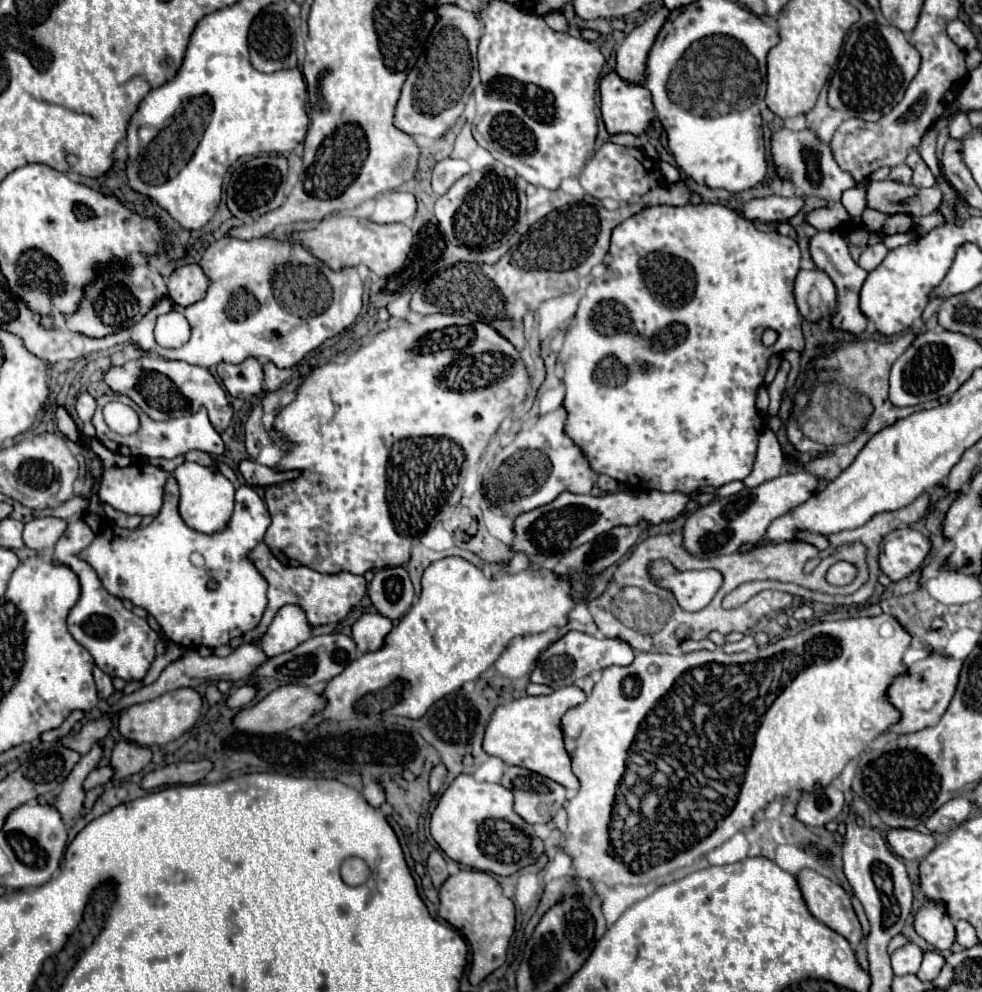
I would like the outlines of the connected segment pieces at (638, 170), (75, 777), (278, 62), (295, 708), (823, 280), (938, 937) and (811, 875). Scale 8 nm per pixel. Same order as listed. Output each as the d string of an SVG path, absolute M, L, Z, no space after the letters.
M605 142L593 154L593 158L585 164L579 176L583 190L591 194L593 198L599 198L599 200L613 198L619 202L627 202L633 196L643 196L645 192L649 192L651 188L659 184L657 180L659 180L659 170L657 170L657 164L649 156L645 156L637 148L625 148L625 146L617 146L611 142Z
M93 746L85 756L81 756L79 764L65 778L59 794L55 798L47 800L47 804L53 806L61 814L61 818L67 826L71 826L83 812L83 802L85 802L83 780L97 766L99 758L101 758L101 750L97 746Z
M281 2L269 4L259 12L259 16L253 20L249 30L249 52L251 52L251 64L259 72L277 72L277 70L289 70L297 66L295 56L295 22L287 14Z
M289 684L289 686L281 686L281 688L273 690L271 694L267 694L255 706L237 712L231 726L237 732L261 734L261 736L267 736L267 734L273 734L273 732L285 732L289 728L295 728L295 726L301 726L303 722L307 722L315 712L319 712L323 708L323 704L325 704L325 700L323 700L321 694Z
M819 268L801 270L795 280L795 300L799 312L815 322L835 310L835 286Z
M925 902L915 918L915 932L939 952L947 952L955 942L955 926L945 914L943 904Z
M803 868L795 876L809 912L819 922L847 938L851 946L857 946L861 938L861 924L851 906L849 894L839 884L811 868Z

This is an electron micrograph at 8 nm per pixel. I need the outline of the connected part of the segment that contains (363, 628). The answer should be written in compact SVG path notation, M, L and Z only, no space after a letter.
M367 612L351 626L351 638L357 644L357 650L365 654L365 652L379 650L383 646L383 636L391 628L393 622L389 618L385 618L379 612Z

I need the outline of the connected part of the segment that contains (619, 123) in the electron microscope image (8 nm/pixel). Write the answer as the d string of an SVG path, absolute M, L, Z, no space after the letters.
M615 72L607 74L601 84L601 116L609 134L641 136L653 120L653 102L645 86L627 84Z

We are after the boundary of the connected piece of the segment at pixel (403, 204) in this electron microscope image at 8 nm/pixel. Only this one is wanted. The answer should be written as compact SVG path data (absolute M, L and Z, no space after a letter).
M385 192L375 198L375 210L371 214L373 222L405 222L417 212L417 198L409 192Z

